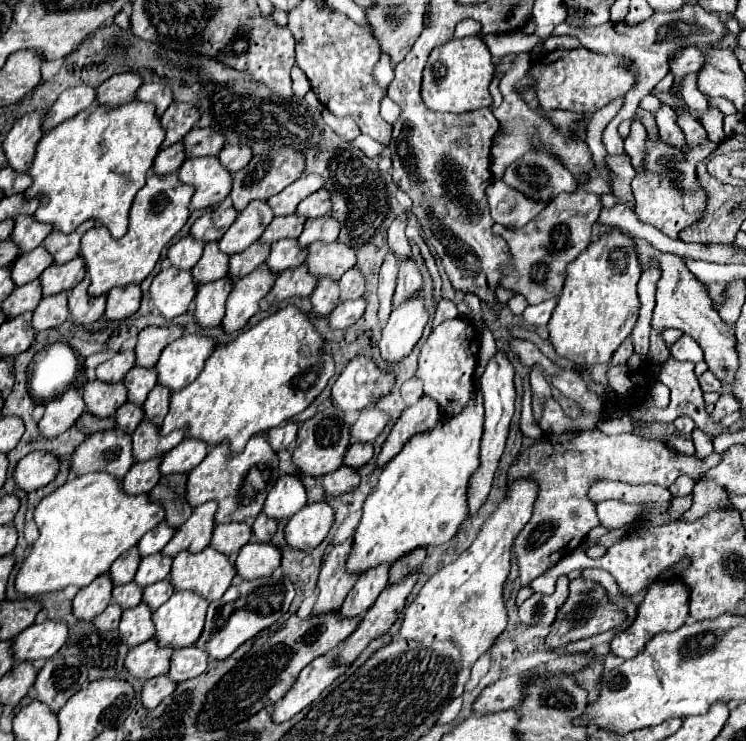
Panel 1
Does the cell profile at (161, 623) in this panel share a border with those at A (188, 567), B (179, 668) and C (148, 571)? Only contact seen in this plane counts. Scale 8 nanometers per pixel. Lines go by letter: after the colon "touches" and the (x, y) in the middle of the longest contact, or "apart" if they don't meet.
A: touches (195, 592)
B: touches (184, 646)
C: apart

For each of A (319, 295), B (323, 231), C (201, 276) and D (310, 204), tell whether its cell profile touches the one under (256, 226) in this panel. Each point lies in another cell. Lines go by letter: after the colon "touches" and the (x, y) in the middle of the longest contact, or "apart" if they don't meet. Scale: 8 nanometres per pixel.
A: apart
B: apart
C: touches (222, 250)
D: apart

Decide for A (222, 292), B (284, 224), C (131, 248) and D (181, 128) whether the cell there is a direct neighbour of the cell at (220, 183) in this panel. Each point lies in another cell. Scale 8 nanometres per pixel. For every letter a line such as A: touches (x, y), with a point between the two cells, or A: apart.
A: apart
B: apart
C: touches (187, 184)
D: apart

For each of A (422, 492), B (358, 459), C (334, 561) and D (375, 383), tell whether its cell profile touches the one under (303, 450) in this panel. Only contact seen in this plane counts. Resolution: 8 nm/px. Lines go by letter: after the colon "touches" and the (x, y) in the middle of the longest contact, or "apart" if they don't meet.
A: apart
B: touches (345, 452)
C: apart
D: touches (338, 408)

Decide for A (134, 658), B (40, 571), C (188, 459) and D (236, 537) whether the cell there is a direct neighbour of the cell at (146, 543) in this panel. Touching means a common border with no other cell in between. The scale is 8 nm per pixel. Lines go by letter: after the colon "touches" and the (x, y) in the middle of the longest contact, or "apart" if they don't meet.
A: apart
B: touches (149, 530)
C: apart
D: apart

